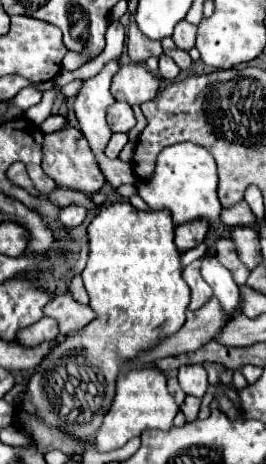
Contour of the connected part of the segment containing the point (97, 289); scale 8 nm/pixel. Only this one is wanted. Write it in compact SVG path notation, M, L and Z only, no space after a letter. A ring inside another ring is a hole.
M113 203L111 207L103 207L91 221L89 259L81 277L91 297L89 305L93 307L97 317L83 331L59 341L27 385L29 399L33 399L33 405L37 405L39 409L39 417L49 427L65 429L65 433L73 433L81 439L95 437L105 411L113 403L115 379L123 363L133 359L137 353L151 349L157 341L175 333L185 323L185 309L189 305L191 291L181 277L181 251L185 253L187 249L199 245L205 239L207 229L207 219L195 219L175 227L167 209L139 211L131 203ZM77 355L85 355L87 363L95 367L103 377L105 387L101 393L101 407L93 413L93 417L87 421L69 423L63 415L59 415L57 403L49 397L47 383L55 367L59 367L65 359Z

